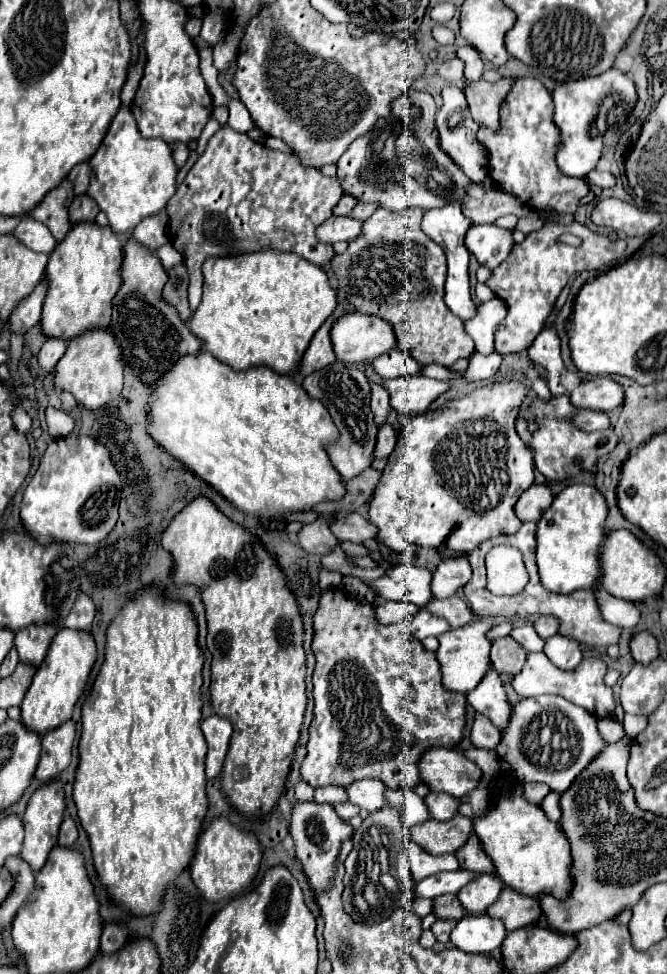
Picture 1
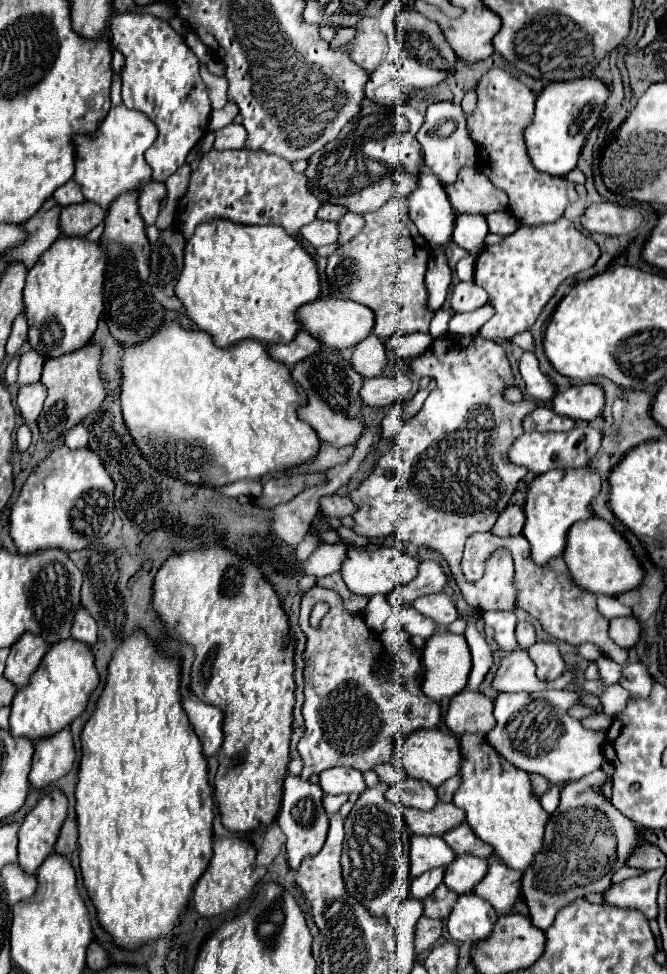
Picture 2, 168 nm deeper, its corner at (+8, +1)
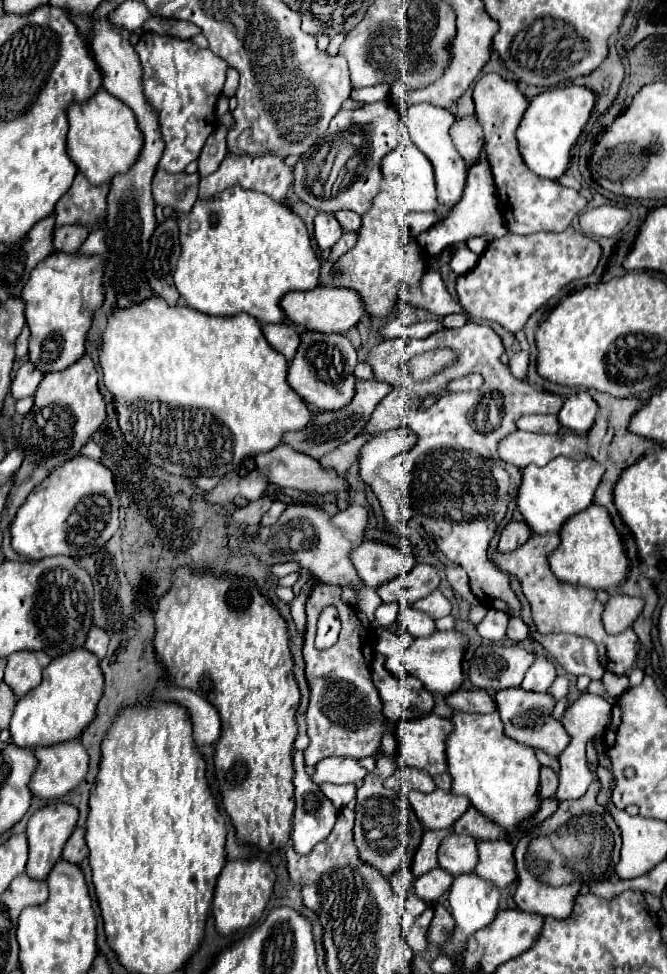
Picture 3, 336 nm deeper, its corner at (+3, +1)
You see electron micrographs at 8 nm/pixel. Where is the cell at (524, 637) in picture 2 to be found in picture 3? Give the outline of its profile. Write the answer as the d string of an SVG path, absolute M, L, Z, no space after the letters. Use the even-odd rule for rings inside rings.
M516 616L516 618L510 618L510 622L508 622L508 638L510 640L514 640L514 642L522 642L522 640L528 640L528 626L526 626L526 622L520 618L520 616Z

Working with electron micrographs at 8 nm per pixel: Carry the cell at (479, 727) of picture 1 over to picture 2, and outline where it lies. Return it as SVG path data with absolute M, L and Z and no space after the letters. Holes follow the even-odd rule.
M463 690L451 700L445 724L457 738L467 732L485 736L495 728L493 702L483 694Z

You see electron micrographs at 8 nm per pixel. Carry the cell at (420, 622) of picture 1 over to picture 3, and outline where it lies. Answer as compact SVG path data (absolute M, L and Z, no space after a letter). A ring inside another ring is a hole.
M402 606L400 608L400 620L402 624L406 626L406 630L412 634L412 636L430 636L436 632L436 626L434 626L434 620L424 614L424 612L418 612L410 606Z

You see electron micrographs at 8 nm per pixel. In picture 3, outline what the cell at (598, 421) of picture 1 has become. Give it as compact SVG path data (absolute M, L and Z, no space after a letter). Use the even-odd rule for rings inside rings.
M554 414L522 416L516 426L520 426L520 430L526 432L542 432L542 434L556 434L560 430L560 422L556 420Z

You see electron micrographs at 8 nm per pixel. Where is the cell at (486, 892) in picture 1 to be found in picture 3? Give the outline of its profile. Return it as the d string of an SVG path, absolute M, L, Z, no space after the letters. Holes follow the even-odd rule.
M452 832L452 836L448 836L444 844L440 844L438 864L452 876L472 872L476 862L478 862L478 850L476 840L472 840L472 836L456 836L456 832Z

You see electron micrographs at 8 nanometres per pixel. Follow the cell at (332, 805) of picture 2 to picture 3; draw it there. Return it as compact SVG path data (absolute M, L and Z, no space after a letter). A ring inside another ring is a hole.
M322 784L320 788L336 808L344 808L356 796L354 784Z

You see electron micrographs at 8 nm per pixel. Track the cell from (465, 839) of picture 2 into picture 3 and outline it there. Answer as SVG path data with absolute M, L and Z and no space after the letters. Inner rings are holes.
M468 808L460 820L452 826L456 834L468 834L476 840L496 840L502 834L502 828L498 824L492 824L482 812L476 812L476 808Z

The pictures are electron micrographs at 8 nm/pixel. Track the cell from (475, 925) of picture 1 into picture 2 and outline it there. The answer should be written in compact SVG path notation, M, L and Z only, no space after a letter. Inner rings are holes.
M463 894L447 918L447 930L455 942L475 944L491 936L497 920L499 916L491 904L475 894Z

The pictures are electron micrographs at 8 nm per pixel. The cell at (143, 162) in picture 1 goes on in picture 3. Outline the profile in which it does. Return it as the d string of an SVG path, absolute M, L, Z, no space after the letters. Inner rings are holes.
M100 88L90 100L74 102L66 110L68 116L68 156L78 166L78 170L90 180L90 184L100 186L110 182L116 174L124 174L138 158L142 148L142 132L138 130L134 112Z

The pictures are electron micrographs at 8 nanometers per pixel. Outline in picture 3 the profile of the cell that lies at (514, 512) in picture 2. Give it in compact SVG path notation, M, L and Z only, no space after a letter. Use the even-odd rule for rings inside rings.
M510 522L502 534L500 534L500 542L498 542L498 552L512 552L516 548L520 548L528 538L530 538L530 528L524 522Z

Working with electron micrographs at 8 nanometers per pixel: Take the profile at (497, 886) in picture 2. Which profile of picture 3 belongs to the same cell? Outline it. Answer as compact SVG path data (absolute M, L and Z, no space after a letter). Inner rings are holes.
M500 836L500 840L478 840L478 864L474 870L498 888L512 884L516 880L514 842L508 836Z

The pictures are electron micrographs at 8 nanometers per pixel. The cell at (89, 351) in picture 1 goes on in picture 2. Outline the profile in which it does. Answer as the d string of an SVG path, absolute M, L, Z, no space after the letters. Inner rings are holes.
M89 342L77 352L45 360L41 382L45 384L49 394L39 414L39 430L45 440L57 440L59 434L79 424L105 400L105 382L101 378L101 352L103 346L99 342Z

